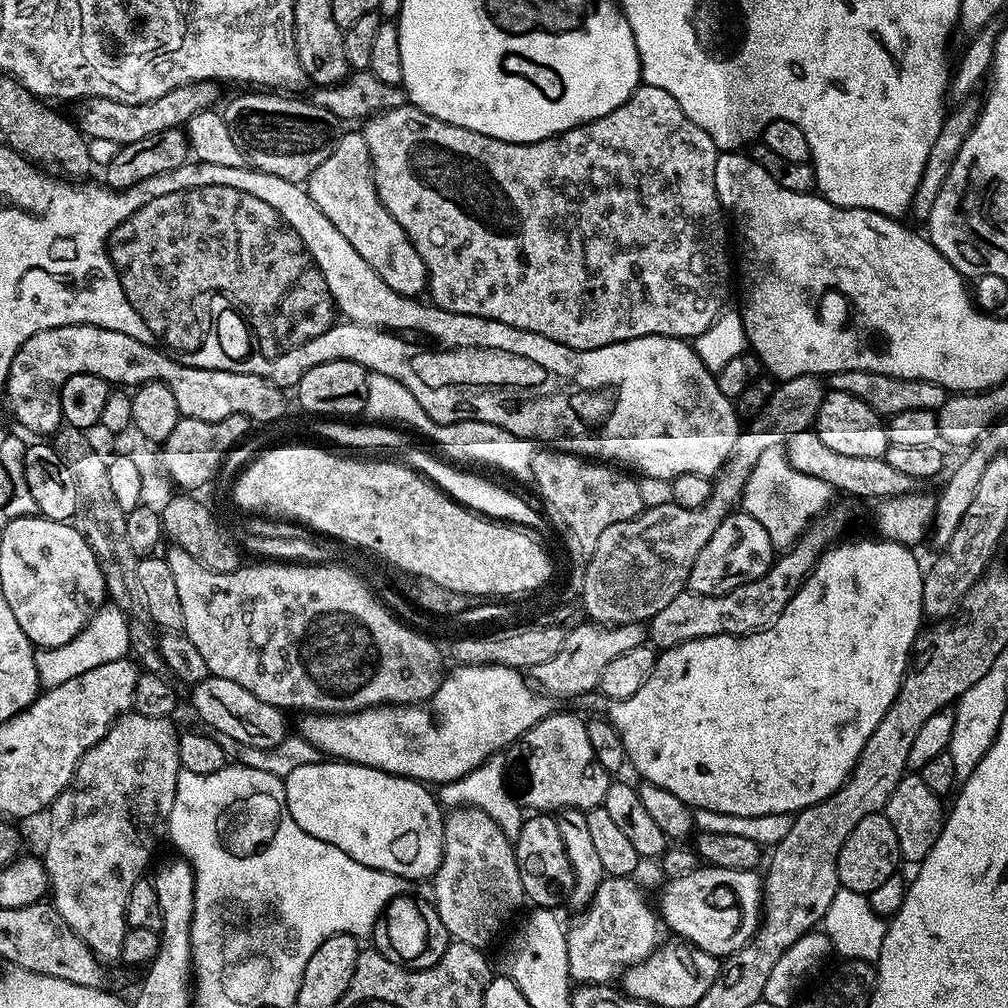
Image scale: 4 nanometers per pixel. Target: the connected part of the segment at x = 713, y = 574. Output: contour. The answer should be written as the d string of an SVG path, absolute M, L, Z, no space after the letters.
M736 510L721 522L714 534L710 534L710 542L706 542L698 558L694 558L687 591L696 592L699 596L725 596L746 582L765 576L773 563L774 549L770 534L766 534L766 529L750 518L750 514Z

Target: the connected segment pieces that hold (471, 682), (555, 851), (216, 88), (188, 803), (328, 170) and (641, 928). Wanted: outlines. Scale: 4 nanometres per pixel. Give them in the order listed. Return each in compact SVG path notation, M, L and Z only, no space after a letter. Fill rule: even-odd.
M466 664L453 669L453 672L451 669L445 675L436 693L425 703L415 706L377 706L343 714L308 714L303 717L304 721L298 728L299 735L305 736L325 757L349 764L381 768L396 776L409 776L411 780L439 786L470 774L478 766L500 754L503 748L504 751L511 749L524 733L554 711L553 701L543 691L533 687L523 671L497 664Z
M529 815L514 838L514 847L525 897L533 900L536 908L556 910L559 904L567 905L574 890L574 870L566 856L566 842L562 842L562 830L558 830L555 815Z
M199 80L186 86L178 86L162 98L154 98L141 104L127 104L101 96L89 99L88 104L80 112L78 127L89 141L105 140L111 146L123 146L142 142L142 138L150 138L154 134L162 134L171 128L187 125L194 114L206 112L217 107L216 99L220 96L221 85L215 80Z
M231 762L225 763L222 770L218 770L214 774L194 774L193 772L181 771L178 782L176 783L176 793L174 794L174 806L170 810L167 818L168 831L167 839L172 839L172 844L177 848L176 852L187 860L195 872L196 889L194 890L194 912L192 924L192 963L195 964L248 964L248 956L260 956L260 952L248 952L248 948L272 948L272 952L264 952L264 964L307 964L310 958L314 958L314 950L318 950L318 946L322 946L322 942L326 942L326 938L336 936L340 932L345 932L357 938L371 937L376 927L377 920L384 915L384 907L391 900L398 896L405 895L406 882L400 876L395 876L389 872L382 870L374 870L370 866L362 866L362 862L354 862L354 858L350 858L350 854L346 854L342 850L338 850L338 846L330 846L330 842L322 842L318 838L314 838L310 834L306 834L306 830L302 830L302 826L298 826L298 822L294 822L294 818L290 814L290 810L286 806L286 794L284 793L284 781L274 774L266 774L266 770L250 770L250 766L242 766Z
M363 131L348 132L344 137L337 139L332 146L330 158L314 170L306 181L306 191L309 198L334 222L338 234L362 254L364 261L394 290L399 296L409 298L419 297L428 286L428 271L406 230L394 222L390 210L382 206L378 198L378 190L374 186L372 173L372 159L370 150L366 146Z
M608 876L598 886L594 898L587 908L579 913L580 921L567 929L568 974L577 985L608 984L619 977L627 968L642 962L655 952L666 940L666 927L657 909L648 901L648 896L635 884L635 879L626 876Z

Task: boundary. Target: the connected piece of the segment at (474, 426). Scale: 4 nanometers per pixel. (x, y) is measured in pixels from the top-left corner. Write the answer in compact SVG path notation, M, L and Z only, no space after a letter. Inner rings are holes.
M369 372L368 397L364 412L372 422L395 422L397 425L405 424L408 428L417 428L424 436L429 436L442 451L445 457L456 460L473 460L476 464L489 464L492 468L501 468L512 476L517 476L525 482L532 478L532 459L538 451L537 445L531 440L523 440L521 436L510 434L493 424L483 424L477 420L463 420L461 424L436 424L418 406L414 394L402 386L402 382L394 382L394 378L386 378L386 374Z

